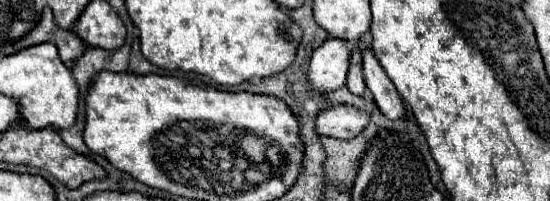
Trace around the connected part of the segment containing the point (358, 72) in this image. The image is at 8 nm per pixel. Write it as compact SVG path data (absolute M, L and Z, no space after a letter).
M353 48L351 66L349 66L349 74L347 74L347 88L349 88L353 94L359 94L359 96L363 96L363 92L367 90L361 64L363 64L363 60L361 60L361 50L359 50L359 48Z

